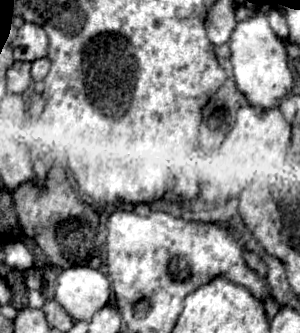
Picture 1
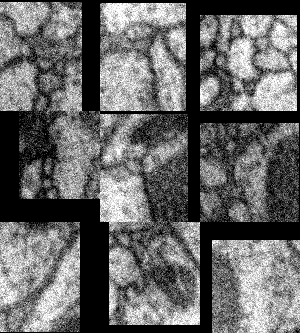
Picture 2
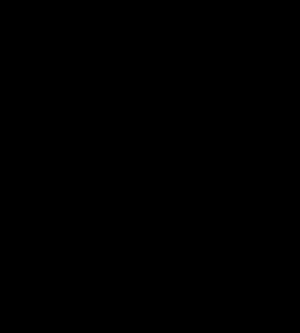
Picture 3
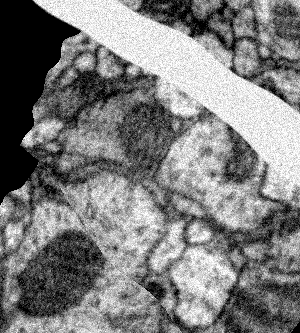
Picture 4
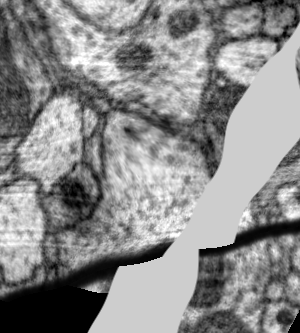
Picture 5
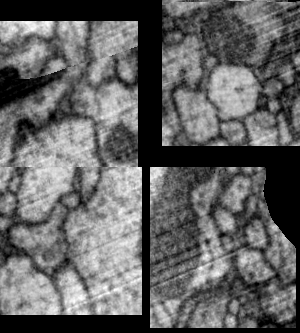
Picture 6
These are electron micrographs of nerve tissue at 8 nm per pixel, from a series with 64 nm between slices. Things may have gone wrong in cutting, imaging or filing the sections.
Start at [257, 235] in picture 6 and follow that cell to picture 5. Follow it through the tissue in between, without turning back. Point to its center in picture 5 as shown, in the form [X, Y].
[298, 288]

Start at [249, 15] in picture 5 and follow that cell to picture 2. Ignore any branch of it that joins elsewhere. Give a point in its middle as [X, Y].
[120, 265]

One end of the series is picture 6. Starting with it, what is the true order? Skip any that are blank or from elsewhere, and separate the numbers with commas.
6, 2, 4, 1, 5

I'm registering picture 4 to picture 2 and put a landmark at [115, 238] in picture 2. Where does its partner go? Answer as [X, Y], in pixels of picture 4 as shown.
[259, 47]

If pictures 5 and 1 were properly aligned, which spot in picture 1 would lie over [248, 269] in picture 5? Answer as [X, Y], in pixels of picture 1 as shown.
[61, 82]

